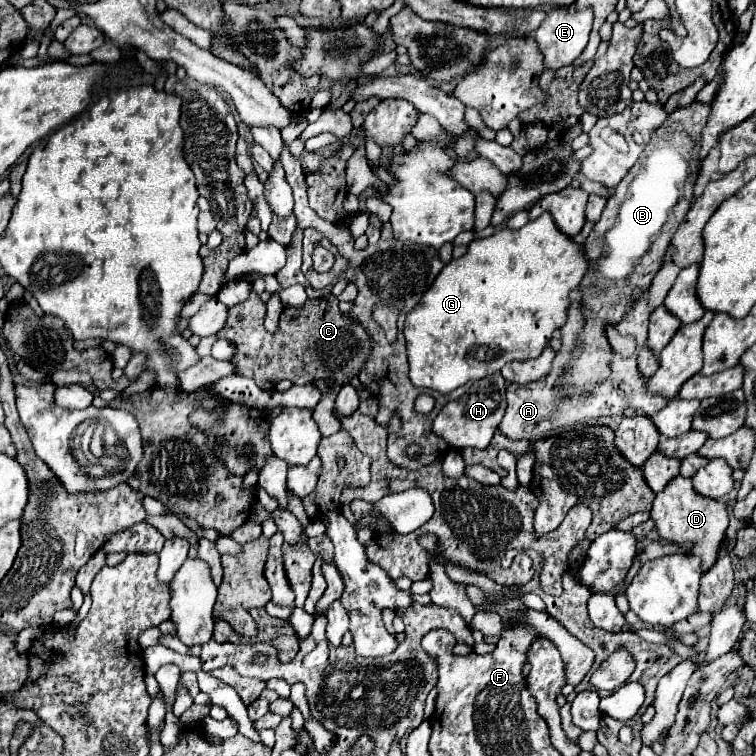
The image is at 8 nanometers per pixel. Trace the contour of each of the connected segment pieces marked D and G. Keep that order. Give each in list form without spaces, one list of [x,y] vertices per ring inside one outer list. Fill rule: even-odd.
[[[673,477],[669,485],[655,495],[653,509],[651,509],[651,519],[657,525],[659,537],[683,543],[687,551],[699,555],[703,559],[703,571],[707,571],[717,557],[719,545],[725,537],[725,531],[729,527],[729,515],[723,503],[711,497],[703,497],[693,489],[693,479],[691,477]],[[689,545],[693,545],[689,549]]]
[[[545,211],[535,221],[529,221],[521,229],[503,227],[487,239],[475,239],[469,243],[467,253],[451,261],[437,275],[429,291],[405,319],[405,339],[409,353],[409,377],[415,387],[451,393],[467,381],[483,379],[497,373],[505,363],[539,357],[549,345],[553,331],[561,329],[567,321],[569,293],[577,291],[581,279],[589,269],[585,247],[567,237],[551,213]]]

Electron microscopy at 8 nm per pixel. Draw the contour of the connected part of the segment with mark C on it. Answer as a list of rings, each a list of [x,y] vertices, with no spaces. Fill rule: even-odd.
[[[251,293],[247,301],[229,309],[227,325],[219,331],[219,337],[235,343],[235,355],[231,361],[239,367],[239,375],[253,377],[263,389],[275,389],[283,379],[289,379],[295,385],[313,383],[317,379],[323,379],[327,385],[343,385],[349,383],[351,377],[357,377],[371,357],[371,337],[359,323],[341,313],[339,301],[333,295],[309,299],[303,307],[285,307],[279,317],[279,331],[273,335],[263,325],[265,317],[267,305]],[[333,377],[345,379],[335,381]]]

